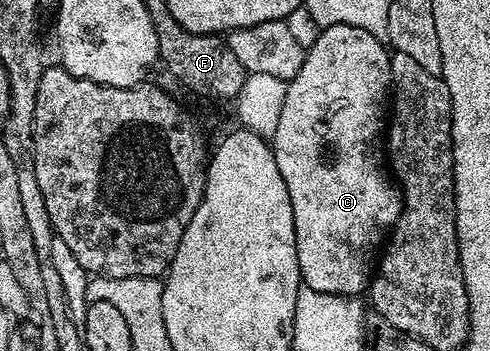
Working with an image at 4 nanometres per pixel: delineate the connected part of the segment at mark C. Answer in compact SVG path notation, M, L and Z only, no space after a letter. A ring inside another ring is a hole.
M344 24L320 31L317 42L306 49L301 70L288 83L277 134L270 137L269 143L275 151L277 170L281 170L281 178L285 178L285 190L289 190L289 202L293 206L299 278L313 290L338 296L366 293L373 279L377 253L399 220L403 194L381 151L385 121L389 116L390 86L388 45L373 38L369 30Z

